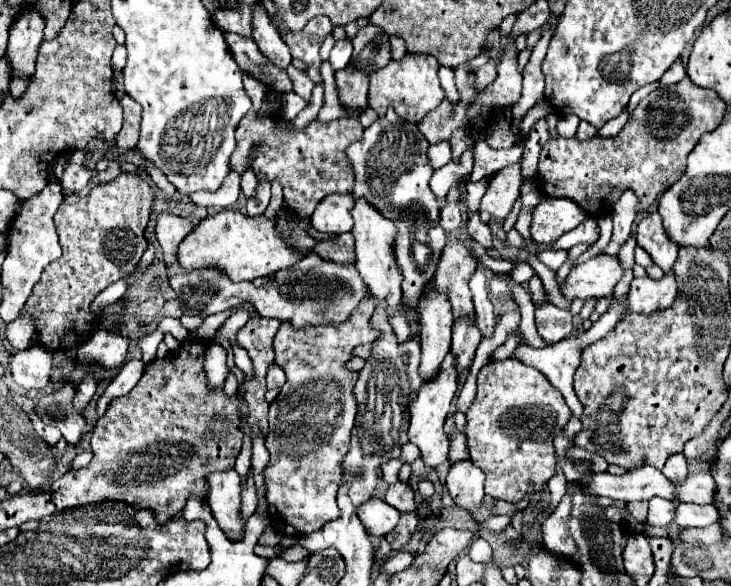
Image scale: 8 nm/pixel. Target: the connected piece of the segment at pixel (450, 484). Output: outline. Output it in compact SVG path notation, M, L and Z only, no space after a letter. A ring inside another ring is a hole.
M469 460L457 462L447 474L447 488L457 506L465 510L477 510L483 506L483 482L485 474Z

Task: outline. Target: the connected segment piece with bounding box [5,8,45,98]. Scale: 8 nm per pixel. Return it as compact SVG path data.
M25 8L23 14L15 20L9 32L7 58L13 62L13 74L9 92L13 98L21 98L25 94L25 86L29 84L29 74L33 74L33 66L37 60L37 50L43 40L45 20L39 16L37 8Z

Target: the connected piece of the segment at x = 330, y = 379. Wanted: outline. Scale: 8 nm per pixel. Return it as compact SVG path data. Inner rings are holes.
M363 298L353 310L351 318L339 326L317 324L305 328L293 328L291 322L283 322L275 334L273 350L275 362L285 370L287 382L279 392L279 398L269 408L269 436L265 446L271 454L271 462L265 468L265 486L269 502L271 526L283 536L305 536L315 530L321 530L323 524L339 518L337 490L343 484L343 460L349 452L349 436L355 422L357 400L353 398L353 386L357 382L357 372L347 368L347 362L353 358L353 348L359 344L369 344L379 338L379 330L371 326L371 316L375 314L377 302L373 298ZM301 402L301 414L295 406Z

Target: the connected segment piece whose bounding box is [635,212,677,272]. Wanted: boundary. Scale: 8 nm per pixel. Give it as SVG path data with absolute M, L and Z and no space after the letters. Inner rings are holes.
M647 214L635 232L637 244L651 256L651 260L663 270L663 272L671 272L673 264L677 260L677 244L667 238L661 216L655 214Z

